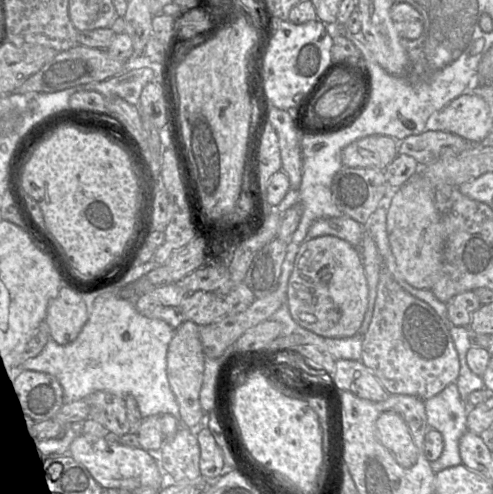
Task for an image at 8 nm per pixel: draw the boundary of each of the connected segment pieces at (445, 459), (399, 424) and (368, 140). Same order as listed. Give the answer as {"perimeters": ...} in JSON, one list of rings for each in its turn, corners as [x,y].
{"perimeters":[[[[451,383],[439,394],[425,400],[424,405],[429,427],[437,430],[443,438],[443,451],[441,456],[436,461],[430,462],[432,471],[436,474],[446,468],[462,464],[459,453],[459,440],[468,431],[466,423],[467,413],[470,408],[468,400],[467,403],[464,403],[461,400],[456,384]]],[[[385,411],[376,421],[377,438],[403,468],[412,467],[416,460],[416,447],[402,416],[395,411]]],[[[371,135],[346,146],[342,150],[341,160],[344,167],[384,171],[397,155],[393,137]]]]}

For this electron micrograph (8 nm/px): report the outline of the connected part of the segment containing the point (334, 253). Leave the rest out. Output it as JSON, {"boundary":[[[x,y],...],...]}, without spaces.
{"boundary":[[[331,235],[304,241],[289,277],[287,302],[293,320],[304,329],[327,338],[356,335],[368,307],[368,285],[359,249]]]}

